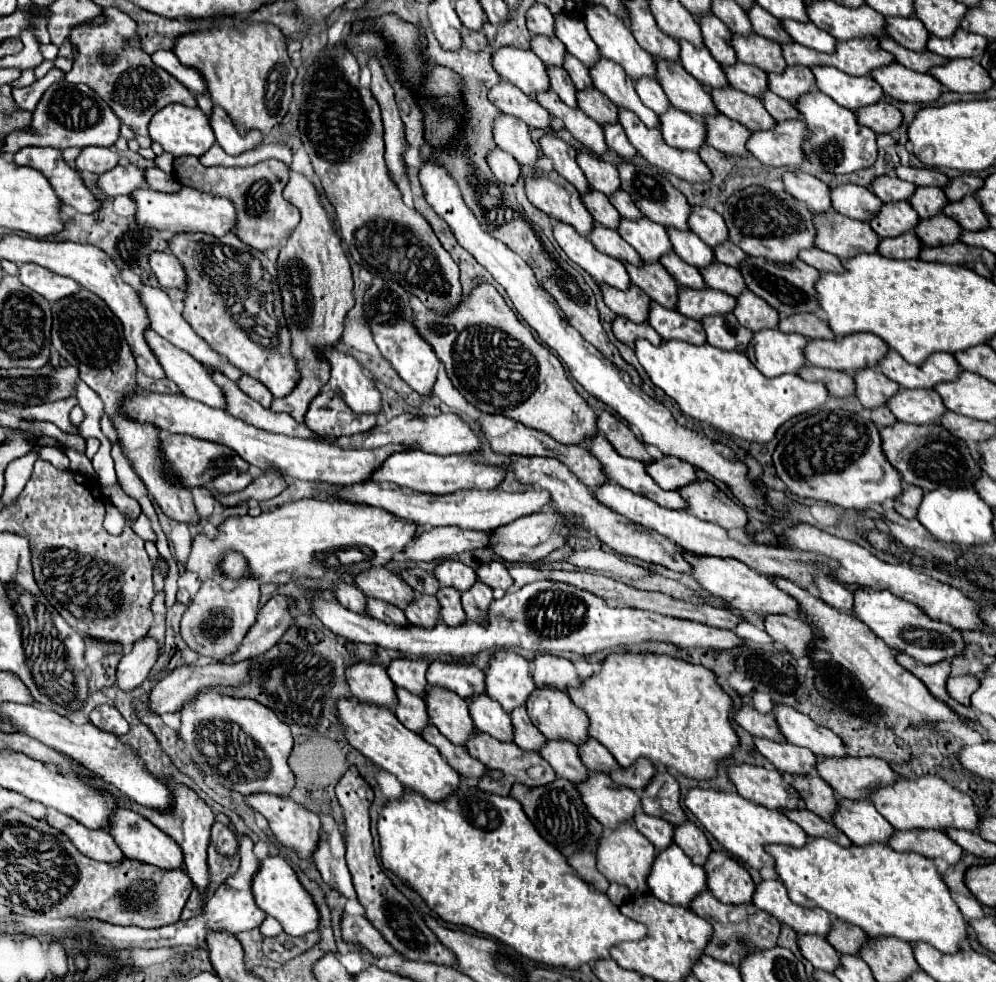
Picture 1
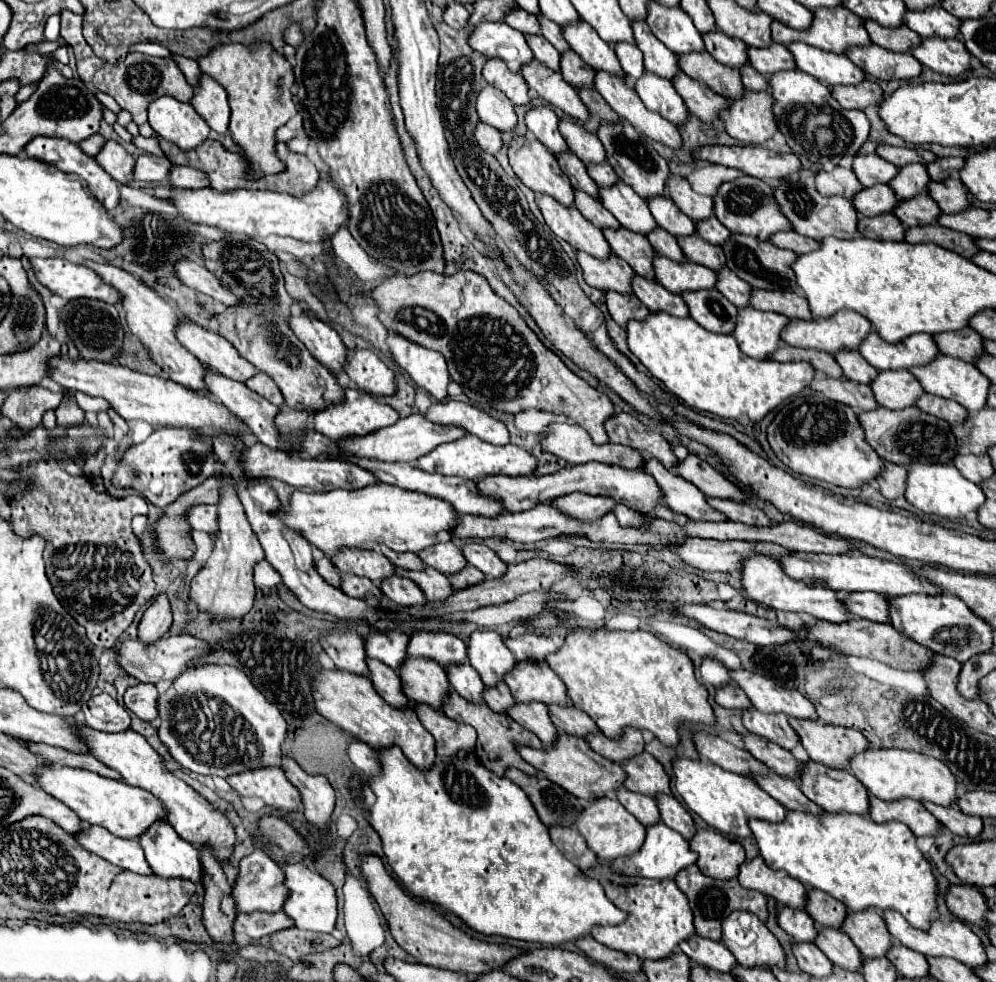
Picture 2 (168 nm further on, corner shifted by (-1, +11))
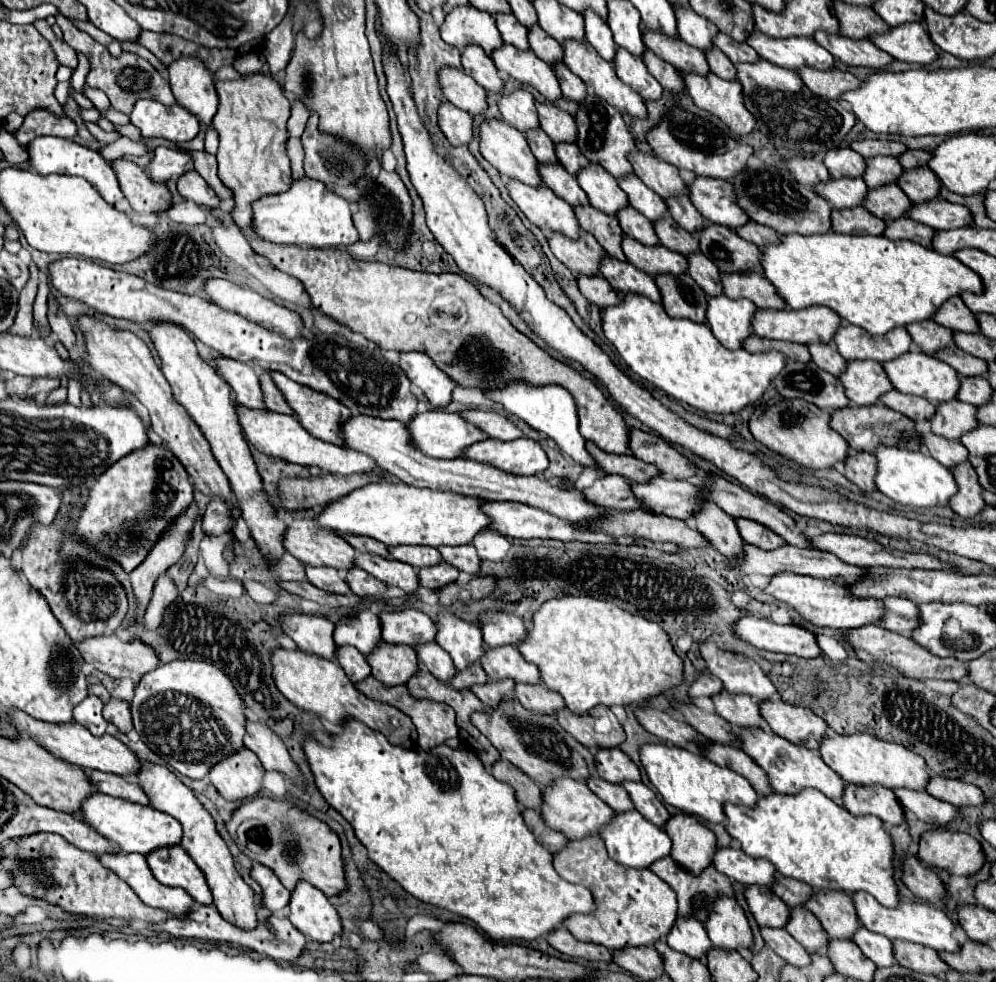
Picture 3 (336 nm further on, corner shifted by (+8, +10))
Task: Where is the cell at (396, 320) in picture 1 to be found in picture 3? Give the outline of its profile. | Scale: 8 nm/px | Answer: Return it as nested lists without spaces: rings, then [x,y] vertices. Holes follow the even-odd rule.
[[[402,352],[400,354],[400,368],[406,372],[410,382],[418,386],[424,396],[430,400],[432,406],[444,408],[452,400],[454,382],[444,374],[432,358],[422,352]]]

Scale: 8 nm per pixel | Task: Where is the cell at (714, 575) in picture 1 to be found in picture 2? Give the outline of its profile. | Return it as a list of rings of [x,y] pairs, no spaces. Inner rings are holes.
[[[751,557],[743,565],[743,579],[741,579],[747,597],[753,599],[759,605],[771,607],[771,609],[781,609],[781,611],[793,611],[793,613],[809,613],[815,615],[817,619],[831,621],[831,623],[843,623],[849,621],[851,615],[847,607],[843,605],[843,599],[837,595],[837,591],[829,589],[825,583],[805,583],[805,581],[795,581],[783,573],[783,567],[779,561],[771,557]]]

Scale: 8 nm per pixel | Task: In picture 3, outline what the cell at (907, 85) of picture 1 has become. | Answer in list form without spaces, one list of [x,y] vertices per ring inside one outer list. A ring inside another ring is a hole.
[[[818,32],[814,38],[826,48],[830,54],[834,54],[836,60],[844,62],[846,66],[866,66],[874,70],[884,70],[888,64],[894,62],[894,58],[874,46],[872,42],[854,42],[842,34],[826,34]]]

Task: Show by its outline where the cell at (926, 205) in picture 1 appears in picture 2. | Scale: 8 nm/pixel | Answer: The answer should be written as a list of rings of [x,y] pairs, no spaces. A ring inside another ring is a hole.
[[[915,163],[915,165],[899,167],[899,173],[897,173],[897,177],[891,179],[889,187],[901,199],[909,199],[909,197],[913,197],[917,193],[925,193],[927,183],[929,183],[929,175],[927,175],[925,167]]]

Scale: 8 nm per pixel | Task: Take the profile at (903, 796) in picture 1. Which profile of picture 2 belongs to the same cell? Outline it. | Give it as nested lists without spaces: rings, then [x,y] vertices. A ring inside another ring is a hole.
[[[867,749],[863,753],[857,753],[857,757],[849,759],[849,771],[865,785],[865,789],[883,799],[883,801],[895,801],[895,799],[915,799],[915,801],[931,801],[937,805],[955,805],[955,777],[949,771],[949,767],[929,755],[903,751],[903,749]]]

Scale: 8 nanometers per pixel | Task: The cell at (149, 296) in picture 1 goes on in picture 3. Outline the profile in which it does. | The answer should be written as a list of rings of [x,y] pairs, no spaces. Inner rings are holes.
[[[218,356],[214,358],[214,366],[218,370],[218,374],[228,382],[228,386],[234,392],[234,398],[248,406],[248,408],[264,408],[262,402],[262,392],[260,392],[260,384],[258,384],[258,370],[252,368],[246,362],[238,362],[226,356]]]

